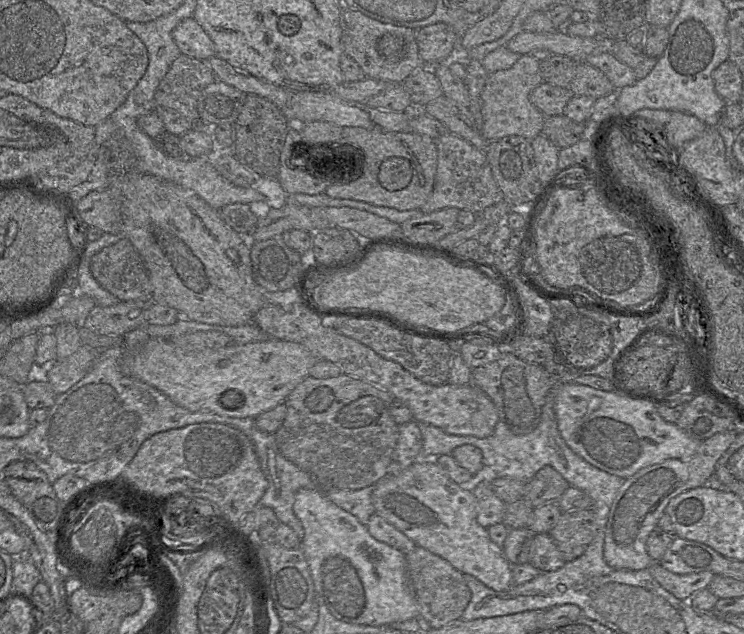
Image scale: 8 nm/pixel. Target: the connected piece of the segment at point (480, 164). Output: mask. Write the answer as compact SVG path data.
M452 133L442 135L436 140L436 145L437 172L434 188L429 199L419 208L422 213L430 214L447 207L480 213L499 200L500 189L494 180L484 150Z

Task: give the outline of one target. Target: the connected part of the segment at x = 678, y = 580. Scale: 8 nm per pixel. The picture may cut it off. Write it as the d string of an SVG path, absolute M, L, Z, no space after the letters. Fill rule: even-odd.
M653 562L648 569L664 589L681 600L690 600L695 593L707 588L715 577L709 571L675 574L663 568L659 562Z

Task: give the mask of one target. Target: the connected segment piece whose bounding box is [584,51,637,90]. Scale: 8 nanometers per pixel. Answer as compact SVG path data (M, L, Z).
M610 51L591 54L584 62L602 71L615 90L630 86L637 80L634 69L619 61Z

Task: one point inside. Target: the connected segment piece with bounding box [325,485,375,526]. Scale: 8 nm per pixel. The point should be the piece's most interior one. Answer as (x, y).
(359, 503)

